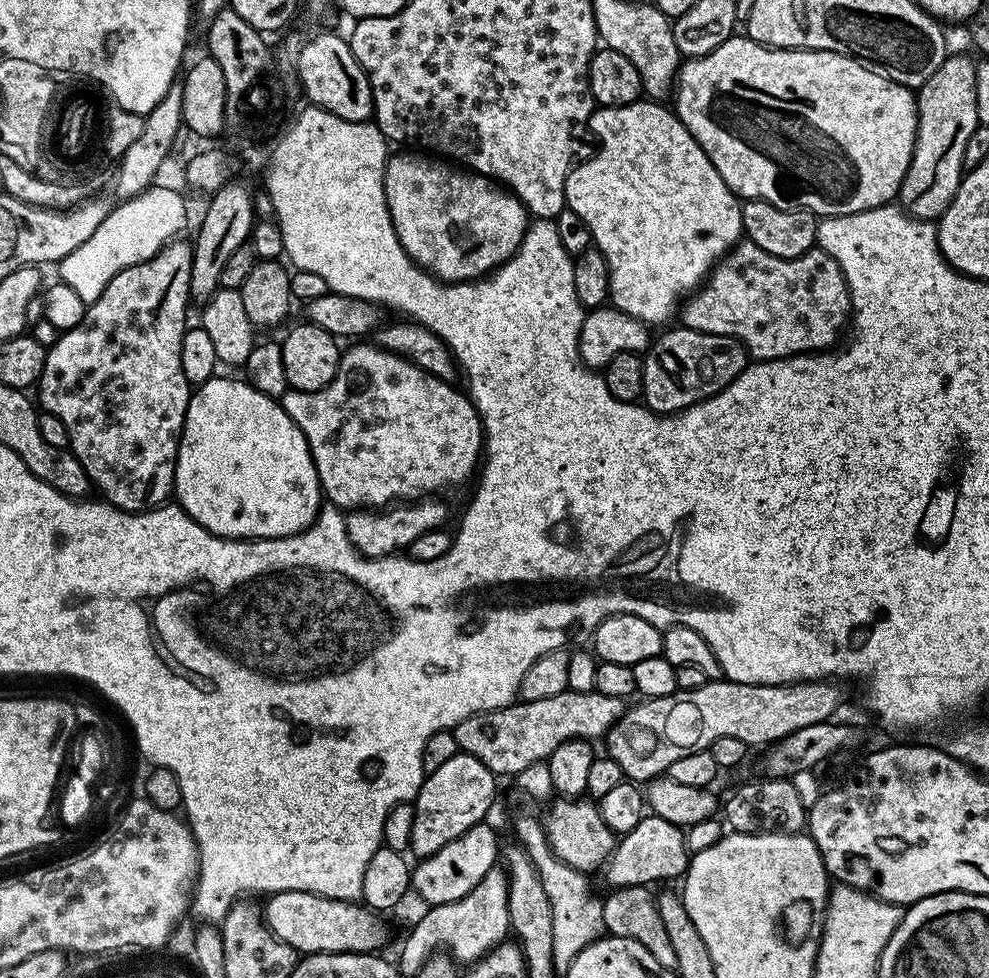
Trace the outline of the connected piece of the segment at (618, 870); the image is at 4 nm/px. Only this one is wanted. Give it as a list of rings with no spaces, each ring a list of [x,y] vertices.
[[[646,814],[634,830],[623,833],[616,841],[616,848],[610,853],[602,869],[604,880],[609,885],[609,889],[625,888],[626,886],[645,886],[655,885],[655,880],[672,880],[683,877],[687,872],[690,863],[690,853],[688,850],[688,841],[686,839],[685,829],[680,828],[674,822],[666,822],[666,818]]]

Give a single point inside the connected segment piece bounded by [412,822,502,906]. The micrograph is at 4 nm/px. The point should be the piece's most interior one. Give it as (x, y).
(448, 874)

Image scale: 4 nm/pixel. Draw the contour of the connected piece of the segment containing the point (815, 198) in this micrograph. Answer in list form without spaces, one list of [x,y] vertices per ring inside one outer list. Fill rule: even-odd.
[[[733,34],[722,46],[710,54],[699,58],[688,58],[680,65],[674,85],[674,111],[676,117],[692,131],[692,136],[700,143],[704,153],[714,162],[718,174],[745,201],[770,200],[779,201],[780,192],[792,196],[791,203],[797,209],[815,214],[817,217],[845,216],[871,208],[882,208],[891,205],[900,195],[900,187],[906,178],[906,170],[914,154],[914,142],[918,130],[918,110],[916,109],[916,92],[905,84],[894,82],[882,74],[874,74],[872,68],[852,60],[849,56],[833,52],[813,52],[811,50],[793,50],[791,48],[771,49],[763,44],[755,44],[744,34]]]

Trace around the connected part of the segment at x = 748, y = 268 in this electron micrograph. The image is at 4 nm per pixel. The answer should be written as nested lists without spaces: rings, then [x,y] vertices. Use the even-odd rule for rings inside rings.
[[[744,238],[740,243],[734,245],[720,259],[720,263],[712,269],[710,275],[705,279],[704,283],[683,301],[682,307],[678,312],[678,320],[685,328],[693,328],[698,332],[705,332],[712,335],[726,335],[732,339],[739,340],[753,361],[758,360],[781,360],[787,356],[803,356],[813,352],[826,352],[833,347],[832,344],[840,336],[840,331],[845,331],[846,325],[850,320],[852,312],[852,294],[848,290],[848,284],[844,280],[842,270],[838,266],[838,262],[834,262],[834,258],[830,254],[826,254],[819,246],[814,246],[806,254],[802,254],[798,258],[791,260],[790,258],[778,258],[774,254],[766,254],[766,250],[762,250],[762,246],[758,246],[753,240]]]

